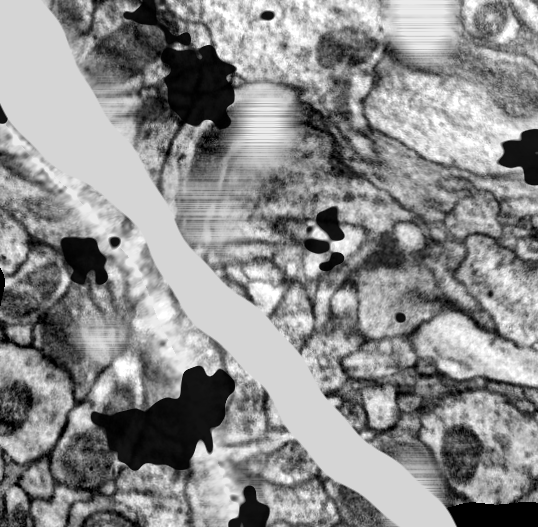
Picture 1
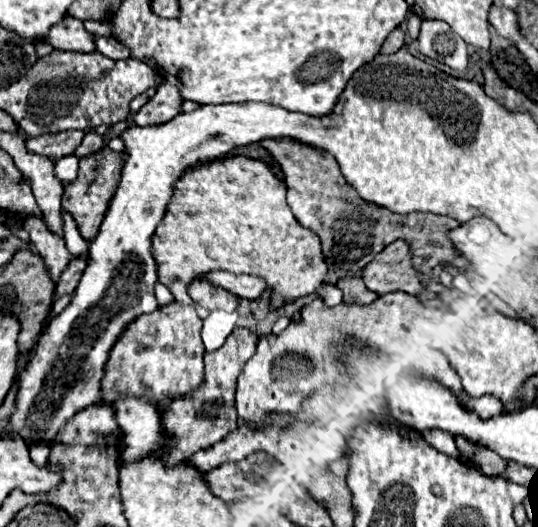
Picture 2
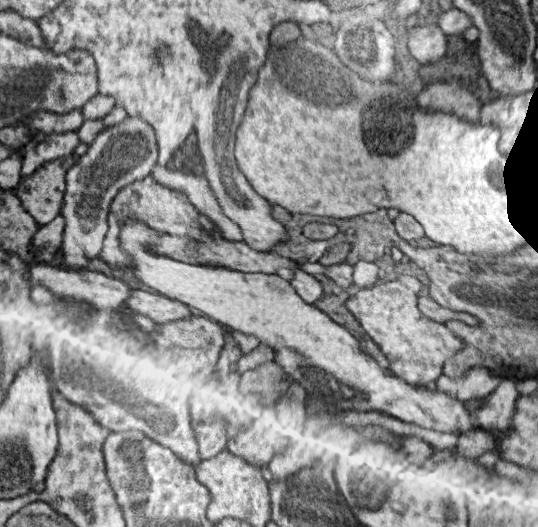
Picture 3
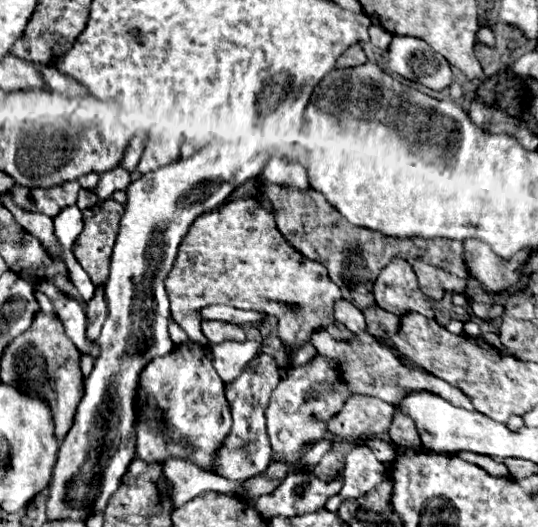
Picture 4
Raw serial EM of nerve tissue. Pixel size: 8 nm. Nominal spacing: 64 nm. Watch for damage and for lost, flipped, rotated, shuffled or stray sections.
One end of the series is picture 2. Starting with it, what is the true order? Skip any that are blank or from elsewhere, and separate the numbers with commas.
2, 4, 1, 3

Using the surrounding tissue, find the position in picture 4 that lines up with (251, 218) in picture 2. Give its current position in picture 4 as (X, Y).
(249, 254)

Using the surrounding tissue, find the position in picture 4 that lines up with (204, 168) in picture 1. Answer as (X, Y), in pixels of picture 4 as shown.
(154, 243)

